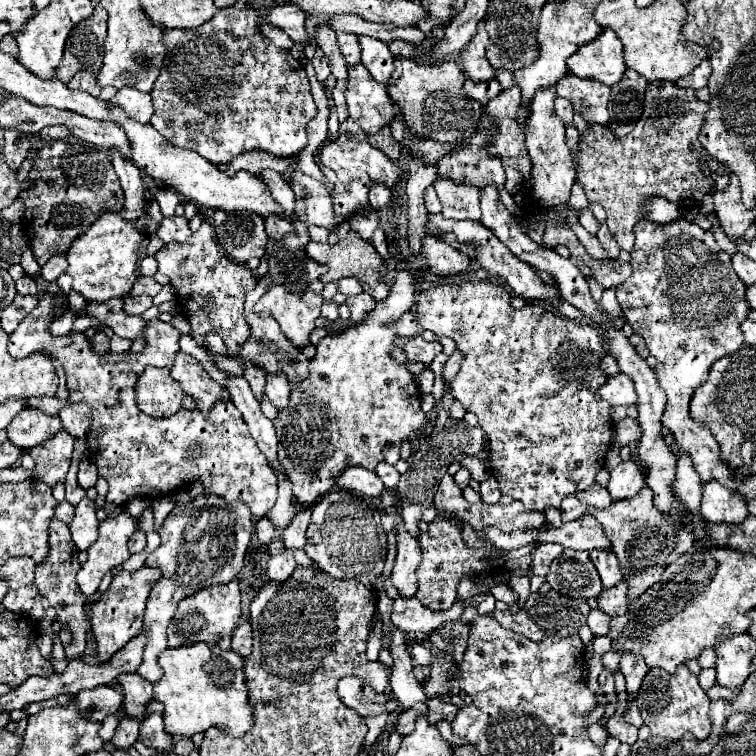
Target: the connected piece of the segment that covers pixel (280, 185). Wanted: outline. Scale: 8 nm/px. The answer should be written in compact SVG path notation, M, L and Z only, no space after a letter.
M264 170L260 172L260 178L268 187L272 198L280 204L280 206L286 206L286 212L284 216L290 220L292 218L292 212L294 212L294 204L296 204L296 198L294 198L294 190L290 188L290 184L286 184L278 172L272 172L272 170Z

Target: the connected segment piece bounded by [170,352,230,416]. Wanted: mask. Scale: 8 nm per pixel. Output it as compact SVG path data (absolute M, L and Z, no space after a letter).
M178 352L174 366L170 370L172 378L176 382L180 382L182 390L186 394L190 394L192 398L198 398L198 410L204 412L204 416L208 416L208 412L214 408L216 400L230 400L228 390L216 382L210 380L210 376L206 374L206 370L188 354Z

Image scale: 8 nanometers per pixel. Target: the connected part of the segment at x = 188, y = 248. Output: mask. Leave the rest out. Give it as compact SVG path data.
M202 222L200 230L190 236L184 244L166 244L154 254L158 262L158 272L170 278L180 298L192 296L192 302L178 302L182 312L188 314L192 324L192 334L216 332L222 336L228 354L236 354L240 344L250 336L250 326L242 316L242 306L246 294L256 286L254 274L234 260L230 260L214 240L210 224Z

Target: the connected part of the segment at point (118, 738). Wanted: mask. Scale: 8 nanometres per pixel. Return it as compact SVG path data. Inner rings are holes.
M126 716L118 728L116 728L116 734L112 738L112 744L114 748L120 748L120 750L126 750L128 746L132 746L136 740L138 740L138 728L144 720L136 720L136 718L130 718Z

